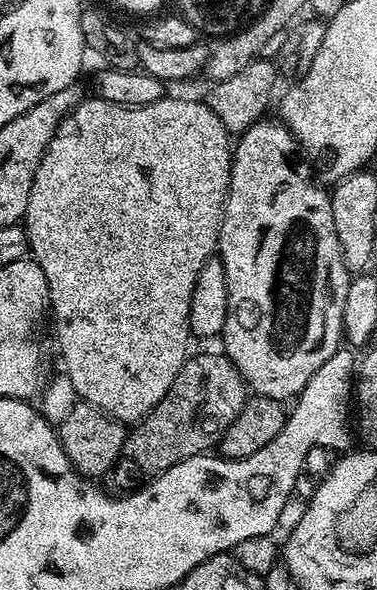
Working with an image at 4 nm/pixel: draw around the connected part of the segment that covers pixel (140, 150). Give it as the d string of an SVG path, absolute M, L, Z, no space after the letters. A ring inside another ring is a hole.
M98 96L84 97L79 106L72 110L66 118L60 122L57 132L53 136L53 140L49 144L49 148L45 148L45 156L41 160L41 164L37 168L37 176L33 176L33 188L29 192L29 204L27 211L23 213L23 222L27 232L27 245L29 247L30 257L35 259L35 263L41 268L41 272L45 272L45 284L49 288L49 314L53 319L55 317L55 326L59 329L59 354L63 357L62 369L69 376L69 380L73 380L73 388L77 388L80 399L88 402L91 406L96 406L99 410L104 410L110 418L116 418L117 421L124 424L134 424L139 419L144 418L148 412L161 400L161 396L165 396L165 392L169 392L169 388L173 384L173 380L177 376L177 372L181 372L183 363L189 357L187 351L187 338L192 337L191 329L187 323L189 316L189 300L193 292L193 284L197 284L197 272L201 272L201 268L207 261L216 257L217 247L219 245L219 229L221 228L221 220L223 219L223 205L227 203L227 189L231 183L231 159L233 157L233 138L227 133L225 124L221 124L221 120L217 120L217 116L213 116L213 112L207 107L206 101L199 100L194 102L191 98L171 98L164 96L161 100L157 100L153 104L145 104L144 106L122 106L121 104L113 104L109 100Z

